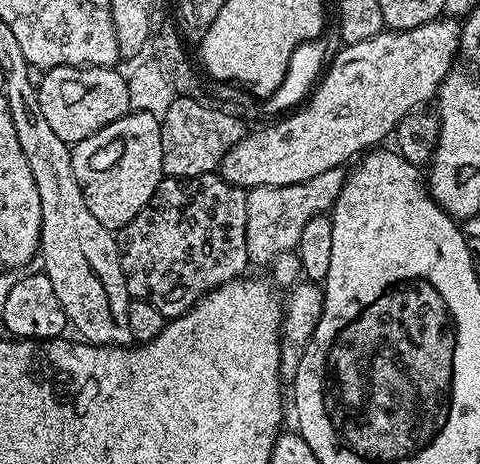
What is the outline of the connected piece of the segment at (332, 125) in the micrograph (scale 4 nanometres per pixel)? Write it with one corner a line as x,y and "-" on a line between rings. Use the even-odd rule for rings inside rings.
447,17
425,23
407,31
383,30
375,39
345,44
338,56
329,60
324,74
318,79
305,105
287,114
279,127
266,127
263,131
247,134
222,159
220,174
236,187
279,187
308,181
316,173
333,167
342,167
350,158
374,149
385,135
389,136
410,111
421,108
435,98
442,78
450,72
454,56
458,54
459,24

